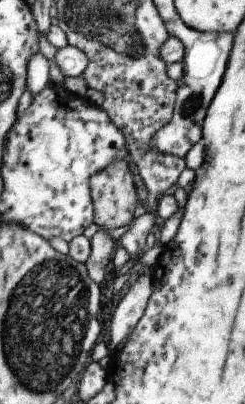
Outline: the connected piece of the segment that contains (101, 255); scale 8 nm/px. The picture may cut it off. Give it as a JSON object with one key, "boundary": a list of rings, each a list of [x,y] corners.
{"boundary":[[[100,229],[92,236],[90,241],[92,249],[86,262],[86,269],[89,278],[100,284],[105,280],[105,268],[111,262],[117,241],[113,240],[105,229]]]}

